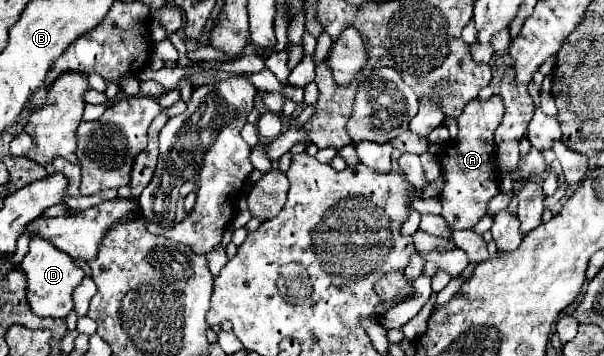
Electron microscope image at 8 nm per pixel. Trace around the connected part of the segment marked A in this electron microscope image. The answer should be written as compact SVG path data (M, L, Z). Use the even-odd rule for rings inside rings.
M502 96L490 100L472 100L466 104L458 122L458 140L442 146L440 166L446 170L446 182L440 194L442 216L454 230L472 228L484 214L488 200L498 194L498 166L494 158L494 130L498 128L504 114Z

